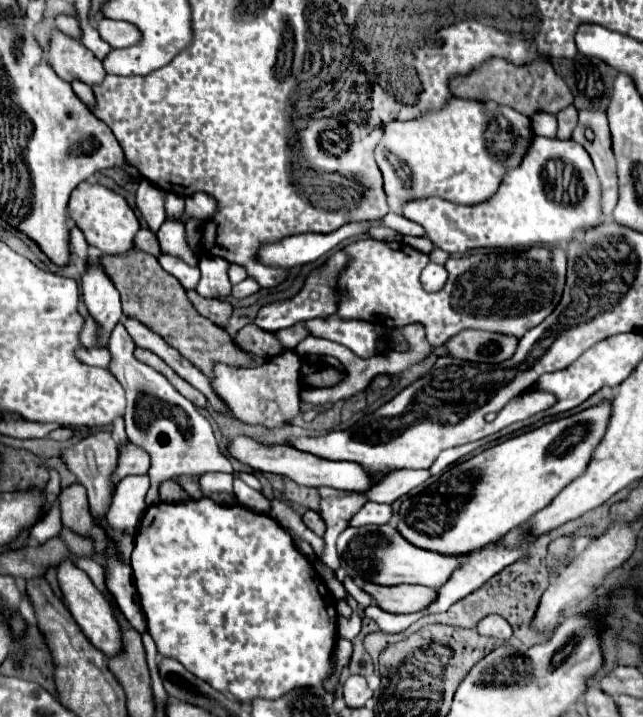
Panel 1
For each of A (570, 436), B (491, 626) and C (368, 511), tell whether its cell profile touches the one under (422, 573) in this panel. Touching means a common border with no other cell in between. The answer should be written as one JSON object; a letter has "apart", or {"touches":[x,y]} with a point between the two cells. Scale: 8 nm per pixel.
{"A":{"touches":[425,548]},"B":"apart","C":{"touches":[371,524]}}

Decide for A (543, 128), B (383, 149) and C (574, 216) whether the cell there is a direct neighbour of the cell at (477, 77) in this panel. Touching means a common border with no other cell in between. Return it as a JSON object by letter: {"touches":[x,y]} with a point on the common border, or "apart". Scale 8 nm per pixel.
{"A":{"touches":[551,114]},"B":{"touches":[495,102]},"C":{"touches":[562,139]}}

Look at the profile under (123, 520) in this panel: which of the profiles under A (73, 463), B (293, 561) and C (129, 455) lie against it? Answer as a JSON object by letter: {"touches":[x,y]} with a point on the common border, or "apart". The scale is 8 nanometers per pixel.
{"A":{"touches":[111,501]},"B":{"touches":[141,519]},"C":{"touches":[129,474]}}

